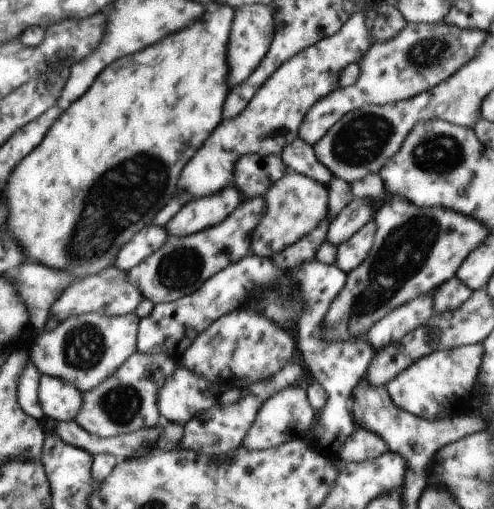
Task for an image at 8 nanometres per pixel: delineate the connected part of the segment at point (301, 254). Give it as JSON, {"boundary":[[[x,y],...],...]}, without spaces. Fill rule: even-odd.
{"boundary":[[[325,216],[314,230],[311,230],[307,235],[304,235],[303,238],[292,243],[291,246],[278,251],[269,258],[271,258],[273,263],[279,268],[297,268],[298,264],[315,259],[317,250],[326,240],[326,233],[328,232],[329,226],[330,217]]]}

